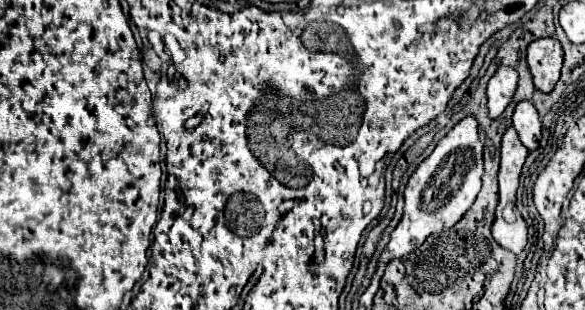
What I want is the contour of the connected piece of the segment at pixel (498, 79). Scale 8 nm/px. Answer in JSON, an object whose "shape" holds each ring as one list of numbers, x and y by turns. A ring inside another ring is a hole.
{"shape":[[504,65,498,67,498,71,488,81,488,89,486,89,490,117,498,117,508,107,514,91,516,91,516,85,518,85,516,69,504,67]]}

